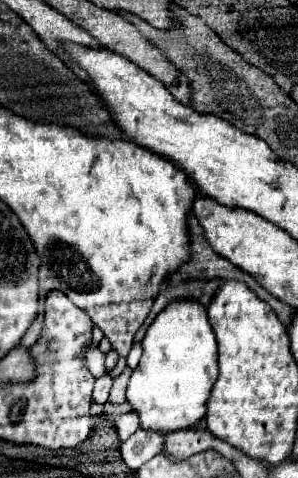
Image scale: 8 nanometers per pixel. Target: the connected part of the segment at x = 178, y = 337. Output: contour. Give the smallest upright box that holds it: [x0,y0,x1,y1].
[126,301,218,435]

